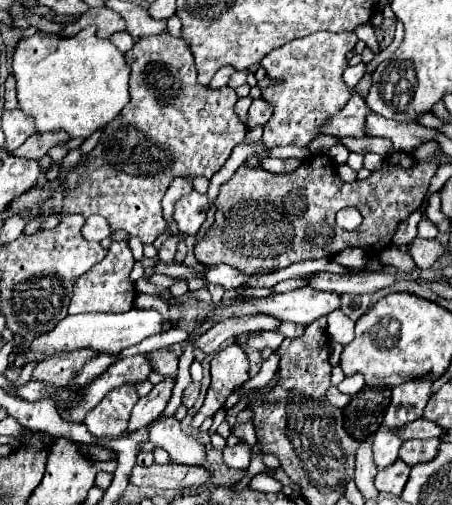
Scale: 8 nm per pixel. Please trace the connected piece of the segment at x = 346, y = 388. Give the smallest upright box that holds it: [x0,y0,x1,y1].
[337,374,363,394]

